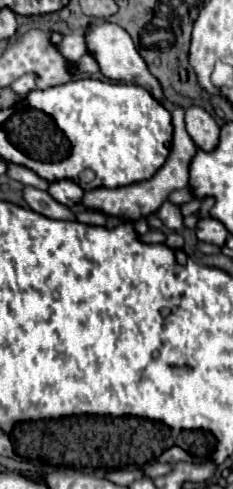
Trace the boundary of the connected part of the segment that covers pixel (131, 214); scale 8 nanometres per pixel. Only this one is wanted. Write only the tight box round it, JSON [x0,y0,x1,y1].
[82,105,196,221]

